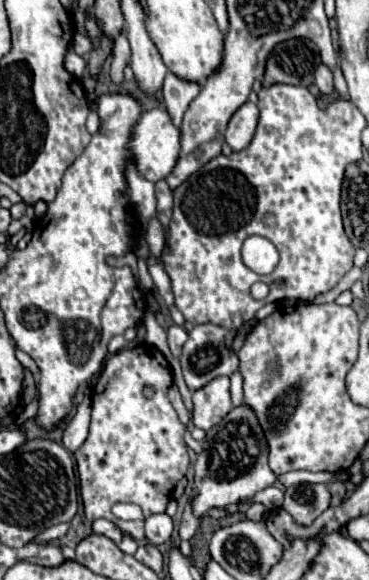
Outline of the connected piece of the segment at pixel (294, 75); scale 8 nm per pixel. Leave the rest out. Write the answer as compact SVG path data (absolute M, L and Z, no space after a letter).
M293 38L281 42L271 50L267 58L263 86L271 86L277 82L309 86L313 82L313 72L319 62L321 62L319 50L311 40Z

